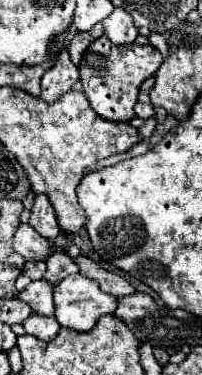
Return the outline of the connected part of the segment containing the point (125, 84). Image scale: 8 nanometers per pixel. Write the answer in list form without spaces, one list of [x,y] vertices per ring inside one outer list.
[[[105,35],[95,39],[87,51],[81,57],[79,63],[79,73],[81,73],[81,83],[83,83],[83,93],[87,95],[91,109],[107,119],[107,121],[131,121],[135,117],[135,103],[137,103],[137,93],[139,85],[155,75],[155,71],[161,65],[161,53],[153,49],[151,45],[113,45]]]

